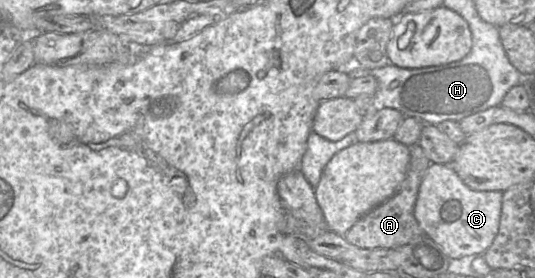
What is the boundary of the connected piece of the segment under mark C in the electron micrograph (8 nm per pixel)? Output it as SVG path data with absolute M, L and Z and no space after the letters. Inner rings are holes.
M431 163L420 184L414 215L424 234L437 243L452 260L484 255L493 244L502 212L501 191L469 188L451 165Z

